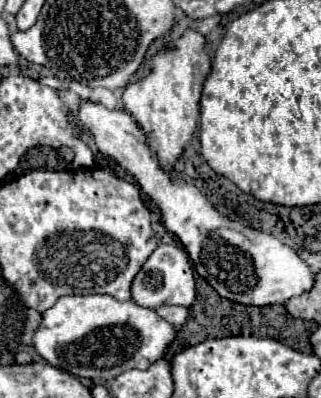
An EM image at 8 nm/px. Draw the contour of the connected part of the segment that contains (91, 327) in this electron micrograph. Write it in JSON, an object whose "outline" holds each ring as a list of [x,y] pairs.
{"outline":[[[62,296],[50,310],[42,314],[42,324],[34,334],[36,352],[52,366],[62,368],[78,378],[112,380],[118,374],[138,368],[148,370],[156,360],[164,358],[166,348],[176,338],[176,328],[160,318],[154,310],[136,302],[118,302],[116,298]]]}

